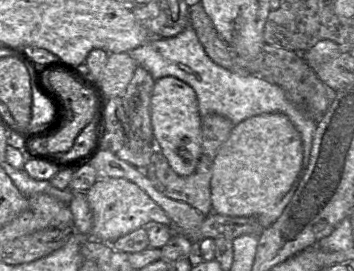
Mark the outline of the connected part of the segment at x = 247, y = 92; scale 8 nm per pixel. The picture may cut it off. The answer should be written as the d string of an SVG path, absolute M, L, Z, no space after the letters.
M189 25L185 30L174 37L166 38L166 39L155 39L144 45L137 47L131 51L129 51L132 58L137 62L138 65L145 68L147 71L150 72L154 80L161 79L167 76L176 77L187 84L189 84L195 91L199 103L199 112L201 118L209 115L209 114L219 114L222 116L227 117L234 125L241 123L242 121L246 120L247 118L267 114L267 113L281 113L286 115L297 131L300 134L302 140L302 147L303 147L303 162L302 162L302 169L294 181L290 190L282 197L282 199L274 205L272 208L260 213L257 216L245 216L245 217L255 217L256 220L264 227L270 227L275 221L281 216L283 211L285 210L286 206L292 200L293 195L295 194L300 181L308 167L311 148L312 148L312 141L313 136L316 131L316 123L313 118L306 115L302 110L300 110L297 106L295 106L291 100L289 99L285 90L271 82L270 80L263 78L258 75L254 74L236 74L232 71L223 68L216 64L206 53L202 43L200 42L194 28Z

